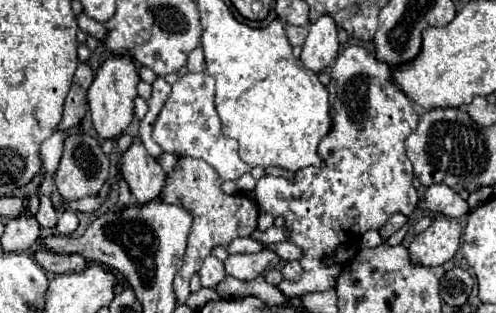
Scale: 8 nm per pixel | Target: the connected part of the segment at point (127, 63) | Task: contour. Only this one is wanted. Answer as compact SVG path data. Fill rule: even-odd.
M120 56L120 58L108 58L98 74L94 76L92 86L88 88L88 106L92 114L92 124L102 140L112 140L124 132L124 128L132 122L132 112L134 112L134 98L138 96L136 84L140 76L136 72L136 66L130 56Z

